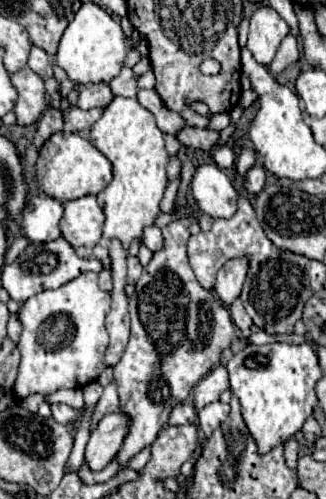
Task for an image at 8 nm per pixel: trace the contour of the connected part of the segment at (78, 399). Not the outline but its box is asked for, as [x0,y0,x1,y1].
[46,389,83,411]

